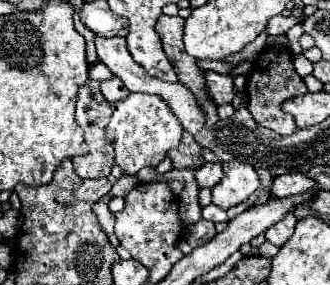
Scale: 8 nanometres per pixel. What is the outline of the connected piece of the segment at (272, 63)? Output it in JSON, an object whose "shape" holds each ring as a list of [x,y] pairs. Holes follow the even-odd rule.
{"shape":[[[266,46],[258,58],[252,62],[252,70],[248,74],[246,82],[246,96],[248,96],[248,110],[254,116],[254,120],[260,126],[266,126],[282,136],[288,136],[296,130],[296,122],[290,114],[282,112],[282,102],[296,96],[296,94],[306,94],[304,80],[296,74],[294,62],[292,62],[292,52],[282,46]],[[258,106],[262,106],[258,110]]]}

